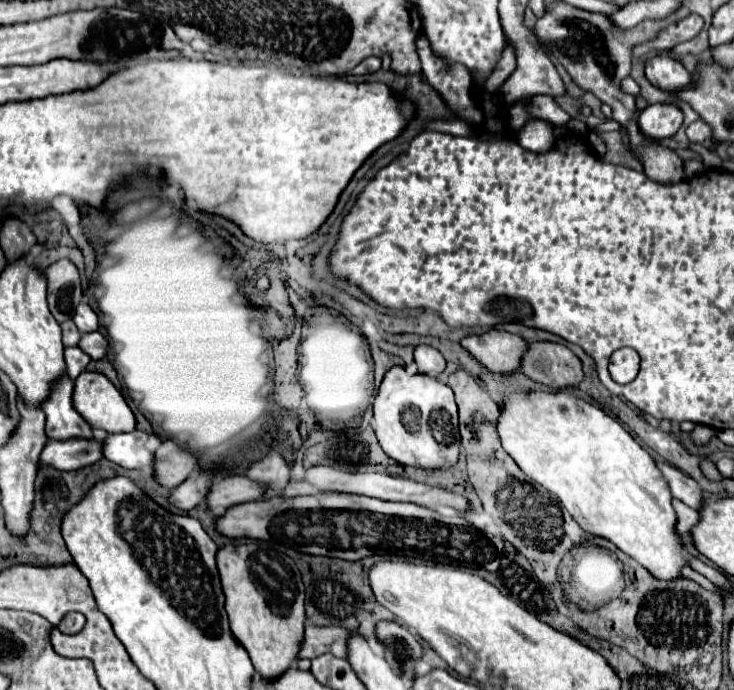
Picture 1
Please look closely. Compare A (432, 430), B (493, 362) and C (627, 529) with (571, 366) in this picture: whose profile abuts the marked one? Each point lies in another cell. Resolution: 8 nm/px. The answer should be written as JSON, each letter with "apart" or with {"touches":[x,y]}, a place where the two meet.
{"A":"apart","B":{"touches":[523,356]},"C":{"touches":[561,389]}}

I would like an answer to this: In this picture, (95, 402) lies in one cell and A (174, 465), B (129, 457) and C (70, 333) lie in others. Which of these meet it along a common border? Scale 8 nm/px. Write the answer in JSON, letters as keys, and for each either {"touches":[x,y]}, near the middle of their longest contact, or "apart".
{"A":"apart","B":{"touches":[121,432]},"C":"apart"}

